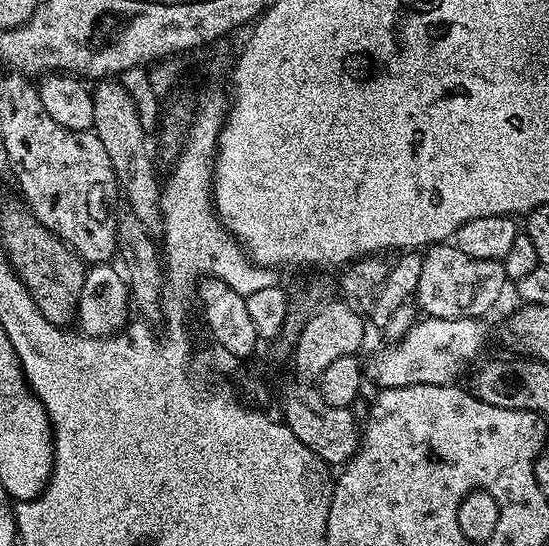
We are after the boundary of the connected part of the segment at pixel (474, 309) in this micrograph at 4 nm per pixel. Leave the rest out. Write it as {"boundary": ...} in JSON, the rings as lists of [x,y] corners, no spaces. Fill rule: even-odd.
{"boundary":[[[449,242],[436,243],[425,248],[422,255],[417,308],[423,316],[432,318],[478,319],[501,301],[506,286],[508,280],[501,259],[486,261],[468,257],[468,253],[460,253],[460,249]]]}

